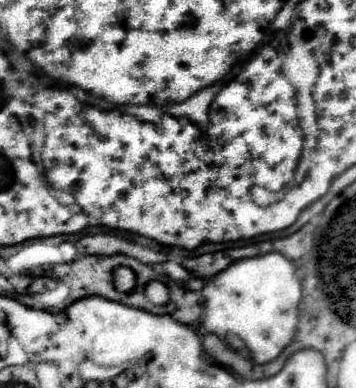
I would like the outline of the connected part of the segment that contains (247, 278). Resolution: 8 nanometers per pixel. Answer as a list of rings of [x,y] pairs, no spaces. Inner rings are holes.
[[[267,253],[249,259],[239,259],[221,271],[213,279],[213,291],[209,291],[207,313],[201,319],[205,331],[215,333],[227,345],[235,343],[235,337],[243,341],[243,351],[257,363],[269,363],[293,341],[299,323],[301,281],[293,263],[281,253]]]

